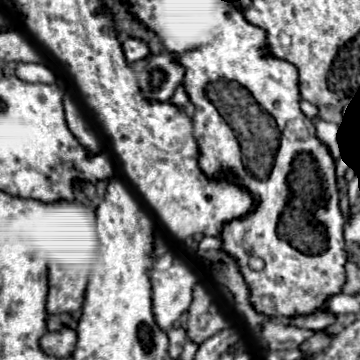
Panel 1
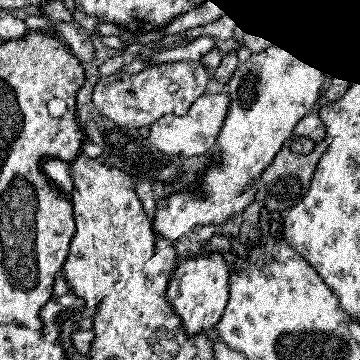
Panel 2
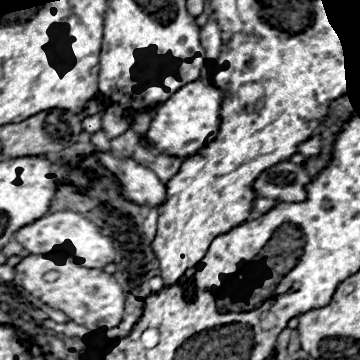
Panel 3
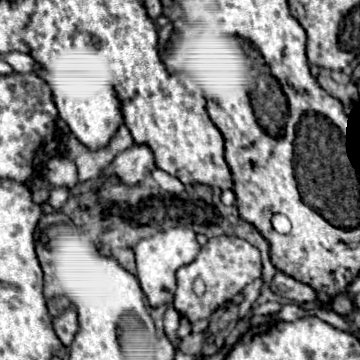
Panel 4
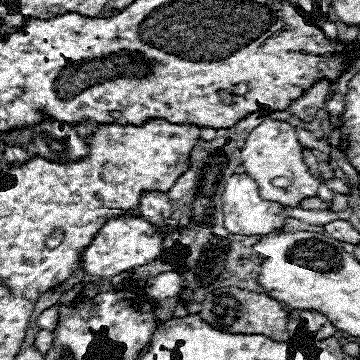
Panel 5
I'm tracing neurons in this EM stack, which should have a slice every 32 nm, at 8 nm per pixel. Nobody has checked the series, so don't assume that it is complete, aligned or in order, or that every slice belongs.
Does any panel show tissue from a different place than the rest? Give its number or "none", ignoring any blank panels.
none

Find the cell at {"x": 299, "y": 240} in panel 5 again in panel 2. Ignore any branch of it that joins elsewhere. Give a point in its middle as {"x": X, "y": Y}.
{"x": 270, "y": 94}

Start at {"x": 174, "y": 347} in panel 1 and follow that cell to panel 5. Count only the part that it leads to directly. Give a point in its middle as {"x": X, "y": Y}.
{"x": 341, "y": 229}

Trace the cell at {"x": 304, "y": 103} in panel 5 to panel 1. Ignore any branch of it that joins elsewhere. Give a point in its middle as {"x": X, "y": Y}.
{"x": 281, "y": 336}

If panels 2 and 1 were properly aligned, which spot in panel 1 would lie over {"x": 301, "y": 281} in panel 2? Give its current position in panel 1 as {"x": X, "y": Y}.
{"x": 13, "y": 172}

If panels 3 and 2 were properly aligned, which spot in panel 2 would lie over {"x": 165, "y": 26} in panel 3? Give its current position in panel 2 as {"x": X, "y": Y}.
{"x": 280, "y": 337}

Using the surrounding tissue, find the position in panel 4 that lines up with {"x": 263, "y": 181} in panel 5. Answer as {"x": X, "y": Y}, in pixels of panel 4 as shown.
{"x": 195, "y": 265}

